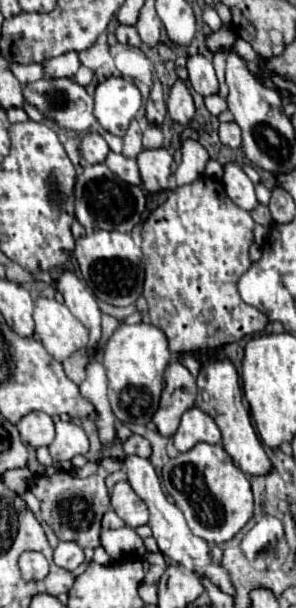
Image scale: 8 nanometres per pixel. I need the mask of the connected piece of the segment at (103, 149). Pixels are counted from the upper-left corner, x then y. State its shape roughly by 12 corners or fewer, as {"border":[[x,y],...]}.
{"border":[[98,132],[82,138],[80,152],[86,162],[98,164],[110,152]]}

